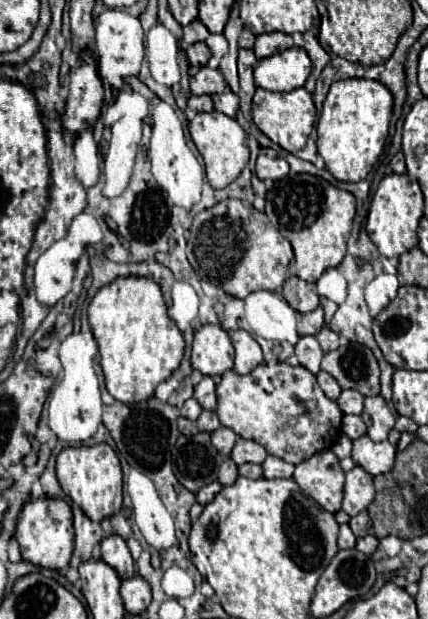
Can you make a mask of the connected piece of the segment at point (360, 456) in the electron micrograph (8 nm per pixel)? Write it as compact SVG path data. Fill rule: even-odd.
M368 436L354 440L352 460L372 476L390 472L390 468L394 466L394 456L396 448L390 442L372 442Z

